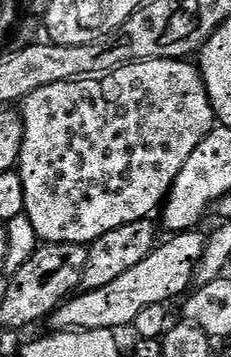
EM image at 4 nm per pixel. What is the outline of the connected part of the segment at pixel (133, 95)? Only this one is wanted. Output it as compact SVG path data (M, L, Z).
M138 60L135 64L120 64L113 71L98 75L96 78L78 78L67 82L55 82L51 86L43 86L20 101L19 111L23 118L25 133L23 134L23 150L19 171L23 182L23 198L25 199L24 219L29 219L38 241L46 244L94 244L103 234L116 230L119 226L127 226L127 222L139 222L150 219L153 211L162 207L163 201L173 189L179 170L183 170L183 162L195 154L195 146L203 142L215 127L215 117L211 98L207 94L207 86L201 77L201 69L196 63L183 60Z

